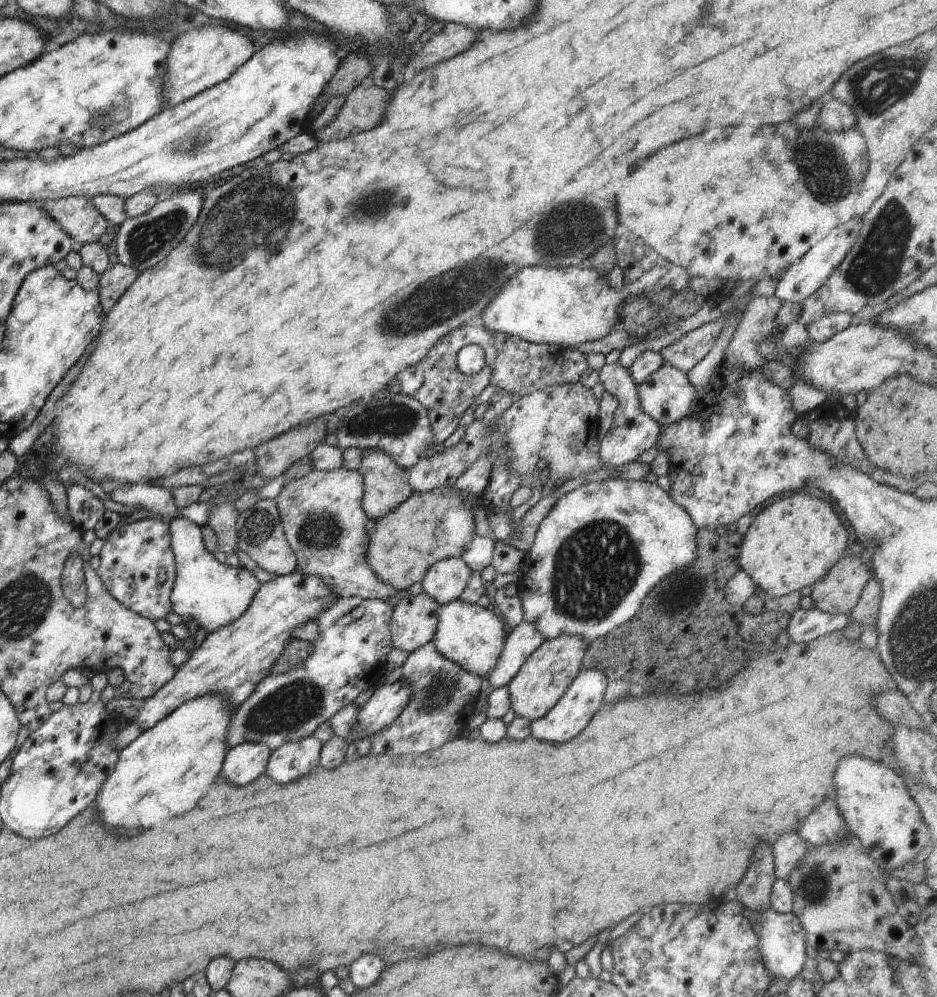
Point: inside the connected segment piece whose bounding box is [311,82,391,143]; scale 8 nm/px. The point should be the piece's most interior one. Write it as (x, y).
(363, 107)

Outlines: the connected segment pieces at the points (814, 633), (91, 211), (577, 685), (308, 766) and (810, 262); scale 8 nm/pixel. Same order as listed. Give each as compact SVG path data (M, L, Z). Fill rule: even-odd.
M815 606L811 609L800 608L791 614L786 631L795 643L807 643L822 635L842 631L846 628L849 617L825 613Z
M84 197L34 201L28 204L47 211L78 244L99 241L109 224Z
M584 669L570 683L562 698L542 718L531 721L531 736L542 742L568 742L578 736L597 710L604 704L604 692L609 680L598 669Z
M313 735L287 742L271 752L265 773L278 784L297 781L320 766L322 745Z
M852 217L848 222L833 228L820 242L817 242L808 250L808 252L794 265L791 266L778 280L774 296L781 302L801 304L811 294L814 294L834 272L835 268L842 264L846 258L847 252L854 246L857 240L861 226L862 217Z

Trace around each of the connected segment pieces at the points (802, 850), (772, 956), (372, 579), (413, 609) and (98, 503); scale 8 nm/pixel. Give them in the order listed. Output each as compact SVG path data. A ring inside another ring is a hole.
M798 833L783 834L773 844L775 878L787 879L809 849L808 843Z
M774 909L758 911L758 920L752 925L759 938L759 953L764 966L776 977L792 980L800 974L805 963L806 931L793 913L777 913Z
M342 468L335 471L313 470L299 479L285 479L281 492L274 500L281 516L283 531L297 558L296 571L305 575L318 575L327 582L329 589L340 597L362 597L389 604L389 601L396 596L397 590L388 583L382 582L366 561L368 534L370 534L367 527L374 524L362 508L362 497L362 475L358 471Z
M424 592L400 599L393 608L389 624L393 648L410 654L432 641L440 605Z
M70 483L67 486L67 510L71 521L82 532L94 529L102 518L106 510L103 502L81 485Z

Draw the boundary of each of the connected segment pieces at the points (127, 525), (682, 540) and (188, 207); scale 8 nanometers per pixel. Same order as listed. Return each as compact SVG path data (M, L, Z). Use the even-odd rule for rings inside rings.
M142 518L120 524L104 539L99 553L101 564L95 570L118 602L152 622L165 618L172 611L175 556L169 530L168 523L156 518Z
M604 479L584 483L575 490L562 495L557 499L546 518L540 523L536 533L532 548L525 554L522 560L521 568L523 577L519 582L518 596L523 606L524 621L533 624L538 632L541 632L546 639L556 638L558 635L581 636L589 644L596 638L600 638L620 626L628 619L634 618L637 610L642 604L642 598L646 596L670 572L680 570L682 566L690 564L697 558L697 532L690 515L673 500L670 500L668 493L664 491L656 482L629 481L624 479Z
M200 191L172 195L164 201L158 201L143 215L133 219L127 218L119 225L112 246L112 249L116 252L118 262L131 266L138 273L142 273L152 268L152 266L156 266L162 258L166 258L167 254L184 240L188 230L194 226L196 218L202 210L203 200L198 192Z

